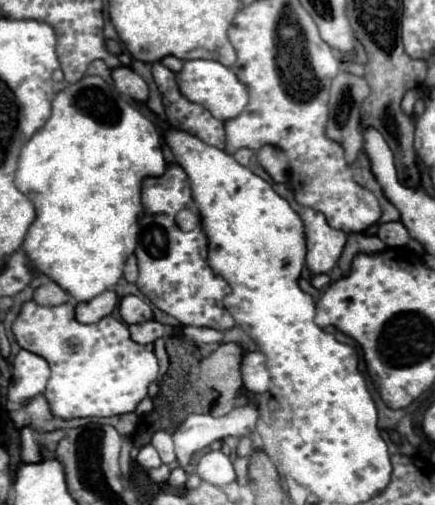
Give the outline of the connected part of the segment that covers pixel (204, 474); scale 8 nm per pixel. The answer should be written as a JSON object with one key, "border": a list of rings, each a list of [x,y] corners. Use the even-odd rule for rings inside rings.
{"border":[[[208,451],[206,455],[202,455],[196,465],[196,473],[202,481],[218,485],[218,487],[228,485],[236,479],[232,461],[222,451]]]}

